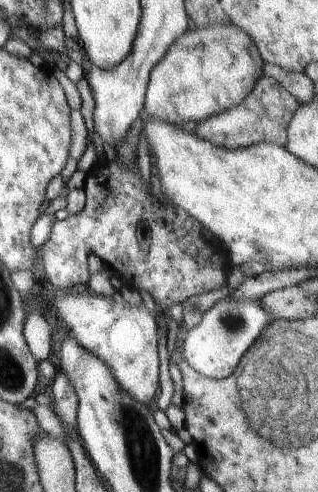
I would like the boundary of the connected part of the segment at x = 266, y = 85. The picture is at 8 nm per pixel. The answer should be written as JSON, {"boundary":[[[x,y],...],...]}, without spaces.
{"boundary":[[[262,75],[241,105],[199,122],[195,134],[214,146],[228,150],[246,148],[258,143],[274,143],[285,147],[287,128],[299,105],[299,100],[278,80]]]}

